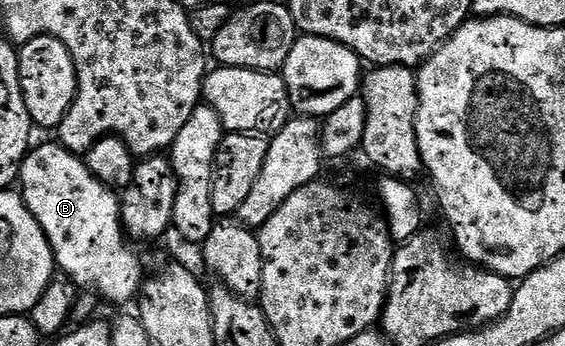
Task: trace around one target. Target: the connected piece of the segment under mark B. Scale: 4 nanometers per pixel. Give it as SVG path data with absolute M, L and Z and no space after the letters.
M58 143L38 145L36 144L23 160L17 185L33 219L41 223L41 231L45 231L49 239L56 266L70 277L72 285L80 290L90 291L115 305L123 305L126 301L134 302L142 290L145 272L143 273L142 259L135 254L136 246L129 243L125 236L123 210L119 207L120 194L98 181L80 154L70 153Z

